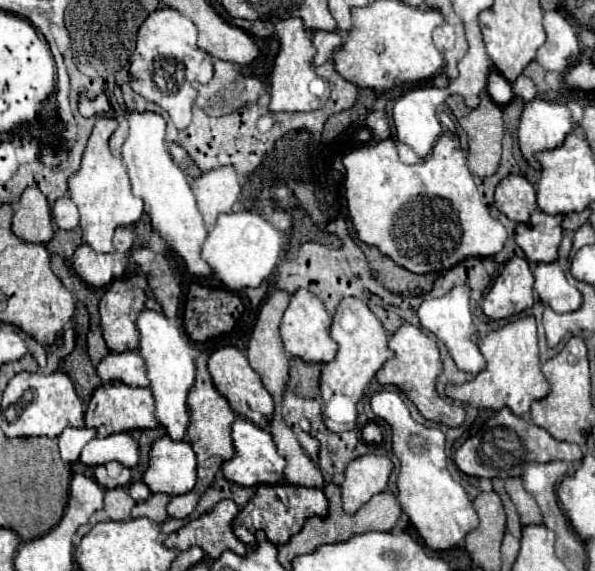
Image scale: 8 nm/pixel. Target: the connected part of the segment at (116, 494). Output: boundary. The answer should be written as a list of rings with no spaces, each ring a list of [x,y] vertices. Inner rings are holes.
[[[118,486],[118,488],[112,488],[112,490],[106,490],[104,494],[104,508],[98,510],[96,514],[92,514],[92,518],[88,520],[86,526],[80,526],[80,530],[76,532],[78,538],[82,538],[86,532],[92,530],[94,524],[98,522],[108,522],[108,520],[126,520],[130,518],[130,510],[136,502],[132,500],[132,496],[126,492],[126,488]]]

